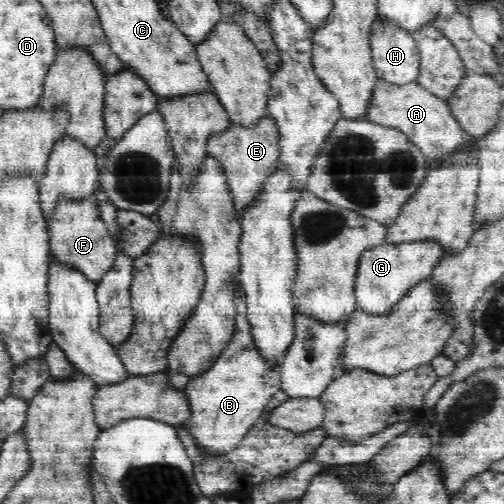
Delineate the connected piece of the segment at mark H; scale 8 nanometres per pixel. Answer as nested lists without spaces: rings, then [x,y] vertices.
[[[378,11],[370,42],[373,67],[380,78],[395,84],[417,80],[420,57],[410,31]]]

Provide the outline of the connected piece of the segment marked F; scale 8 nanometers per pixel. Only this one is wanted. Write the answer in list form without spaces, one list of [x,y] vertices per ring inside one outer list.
[[[86,195],[83,199],[63,196],[56,203],[47,222],[50,235],[49,247],[52,254],[99,283],[114,264],[118,250],[115,239],[110,235],[109,227],[101,217],[100,199],[97,195]]]

